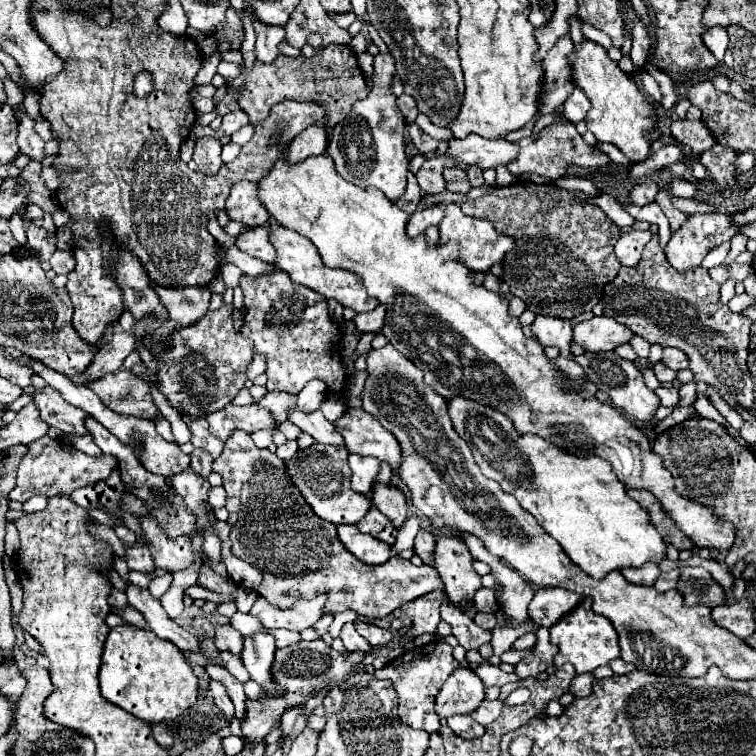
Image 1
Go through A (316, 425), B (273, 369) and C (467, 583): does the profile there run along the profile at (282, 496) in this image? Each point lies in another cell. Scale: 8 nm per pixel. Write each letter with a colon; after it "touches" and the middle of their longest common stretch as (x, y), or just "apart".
A: apart
B: apart
C: touches (440, 577)

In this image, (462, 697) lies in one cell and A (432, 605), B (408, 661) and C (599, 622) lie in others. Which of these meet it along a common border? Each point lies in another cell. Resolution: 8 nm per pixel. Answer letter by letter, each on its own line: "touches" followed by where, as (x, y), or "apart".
A: apart
B: touches (440, 690)
C: apart

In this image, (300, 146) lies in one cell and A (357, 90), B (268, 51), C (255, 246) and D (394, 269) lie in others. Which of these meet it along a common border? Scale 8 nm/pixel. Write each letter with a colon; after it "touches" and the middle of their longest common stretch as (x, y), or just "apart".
A: touches (325, 132)
B: apart
C: apart
D: touches (303, 159)

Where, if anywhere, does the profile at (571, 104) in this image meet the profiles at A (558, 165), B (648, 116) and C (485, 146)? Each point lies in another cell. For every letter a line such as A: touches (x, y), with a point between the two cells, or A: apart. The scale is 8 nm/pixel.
A: touches (567, 119)
B: touches (586, 97)
C: apart

